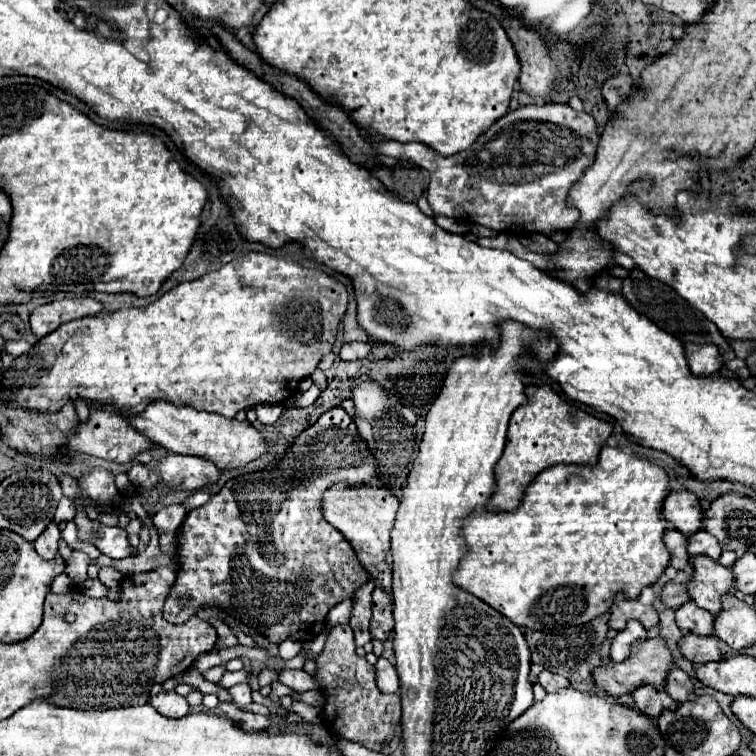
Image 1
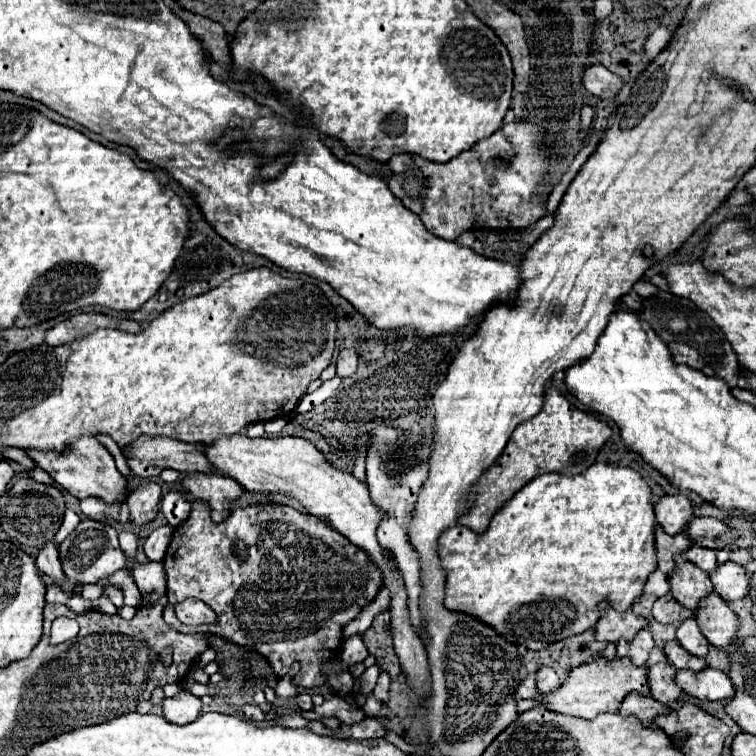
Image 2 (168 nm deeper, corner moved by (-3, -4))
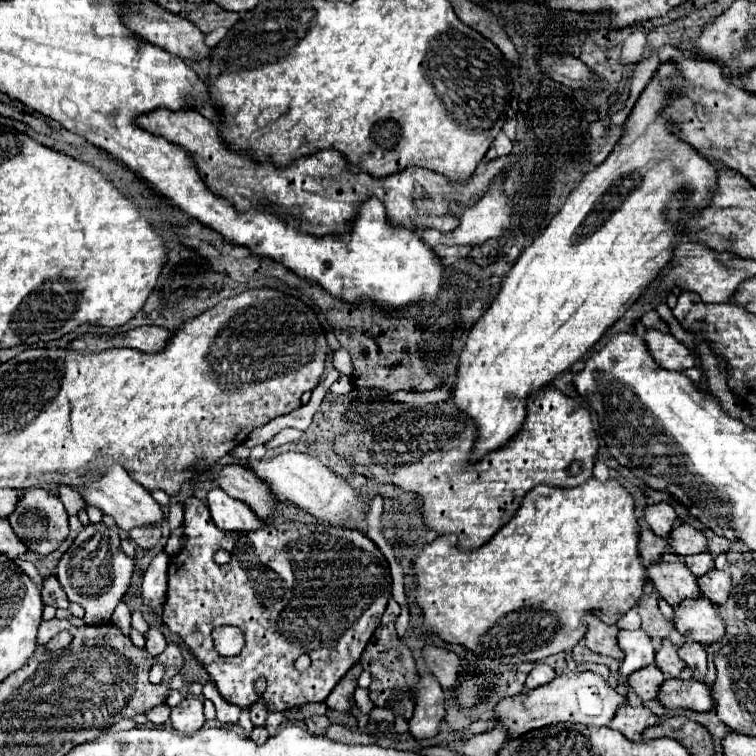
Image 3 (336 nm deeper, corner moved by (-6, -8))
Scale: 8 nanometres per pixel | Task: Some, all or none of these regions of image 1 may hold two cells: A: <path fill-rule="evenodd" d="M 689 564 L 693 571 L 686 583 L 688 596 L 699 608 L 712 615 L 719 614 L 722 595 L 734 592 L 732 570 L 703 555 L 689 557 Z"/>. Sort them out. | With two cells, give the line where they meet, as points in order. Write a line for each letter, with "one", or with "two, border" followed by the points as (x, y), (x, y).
A: one

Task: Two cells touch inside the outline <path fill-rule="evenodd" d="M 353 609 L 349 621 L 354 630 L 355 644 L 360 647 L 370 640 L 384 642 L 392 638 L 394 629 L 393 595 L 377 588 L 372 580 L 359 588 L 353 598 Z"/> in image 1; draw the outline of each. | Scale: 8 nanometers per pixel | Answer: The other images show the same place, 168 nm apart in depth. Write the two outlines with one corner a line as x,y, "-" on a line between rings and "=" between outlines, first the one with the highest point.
372,580
359,588
353,598
353,609
349,621
350,628
354,630
355,644
360,647
367,642
371,642
372,636
369,631
369,624
372,616
372,598
371,594
375,589
=
375,587
371,594
372,616
369,631
373,639
384,642
392,638
394,629
393,595
386,594
382,588

